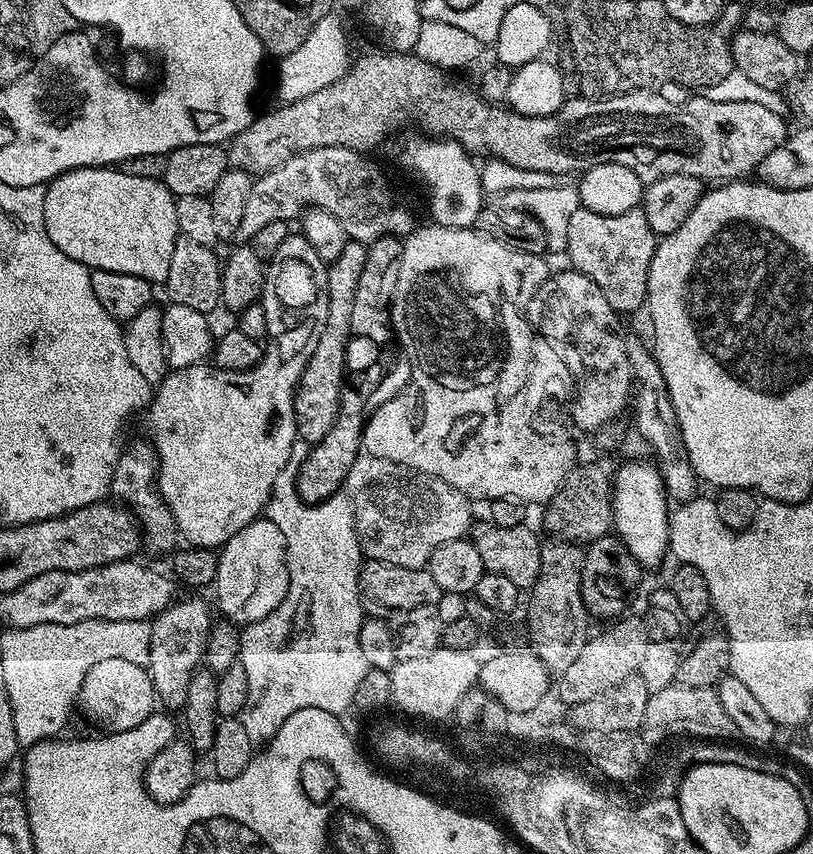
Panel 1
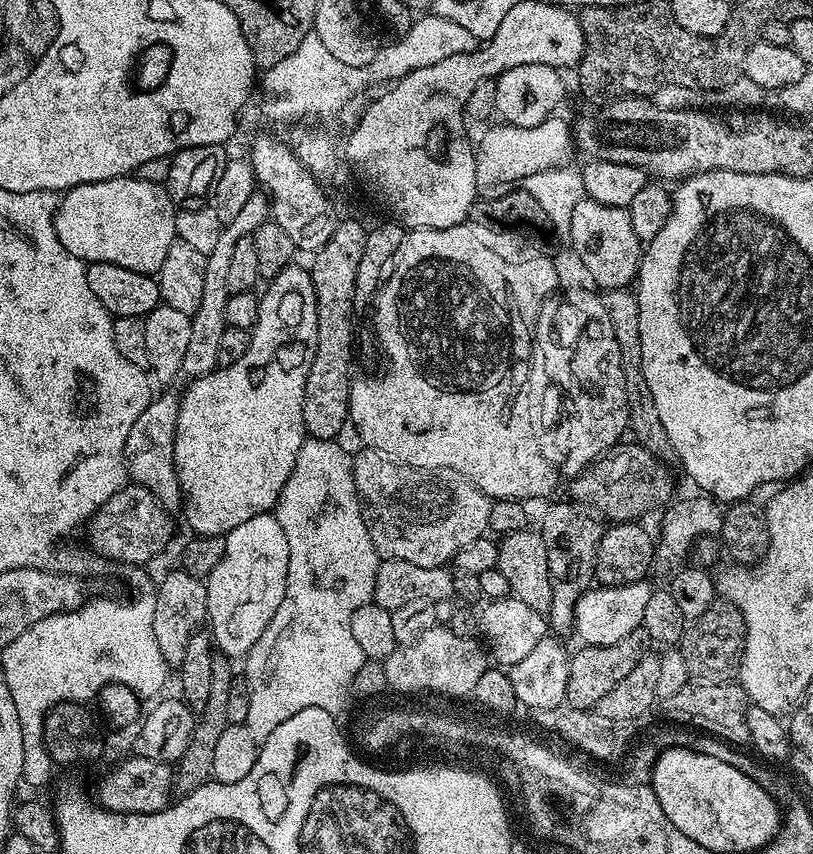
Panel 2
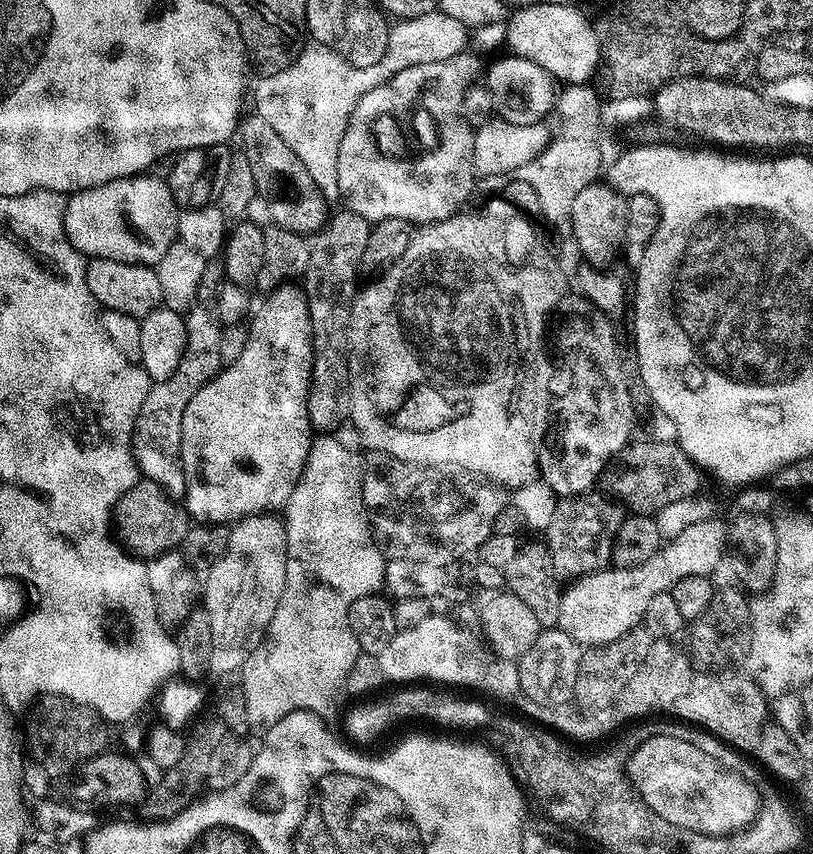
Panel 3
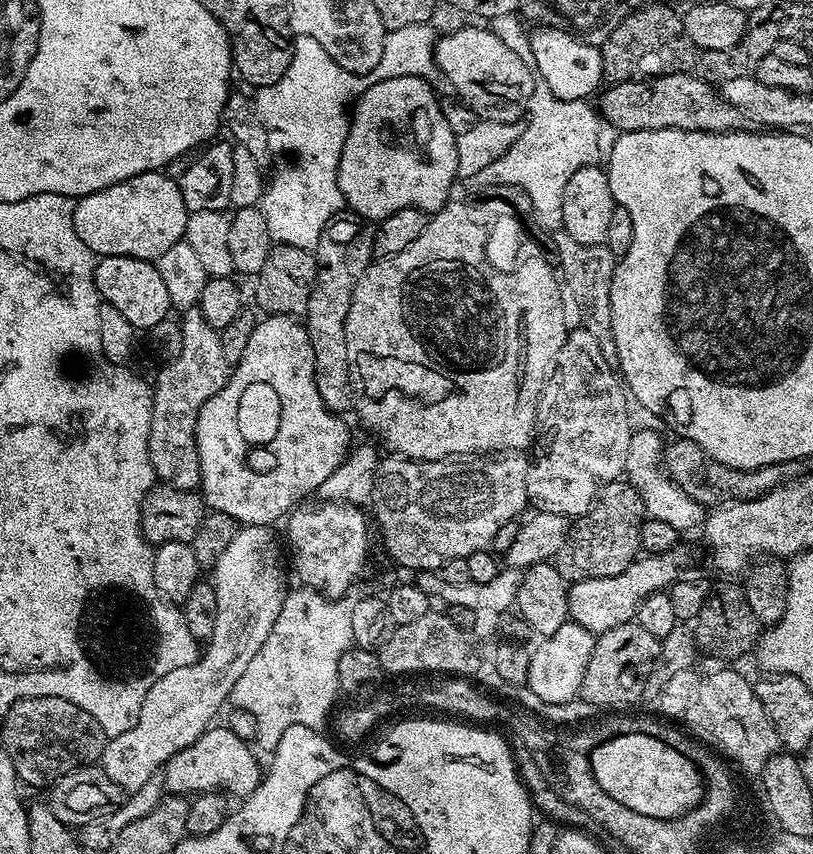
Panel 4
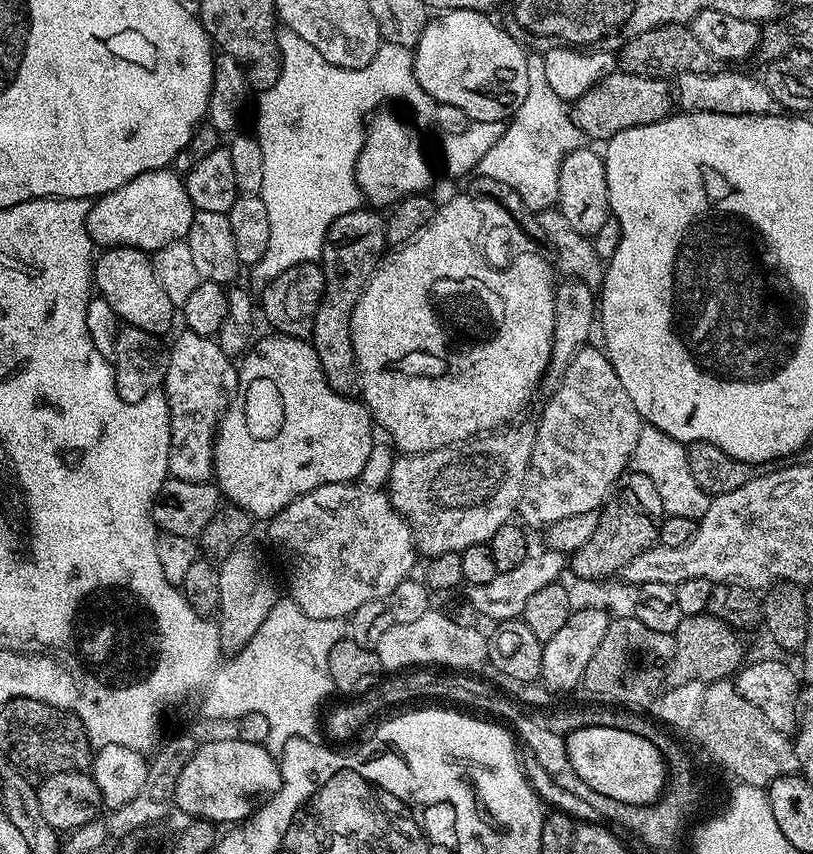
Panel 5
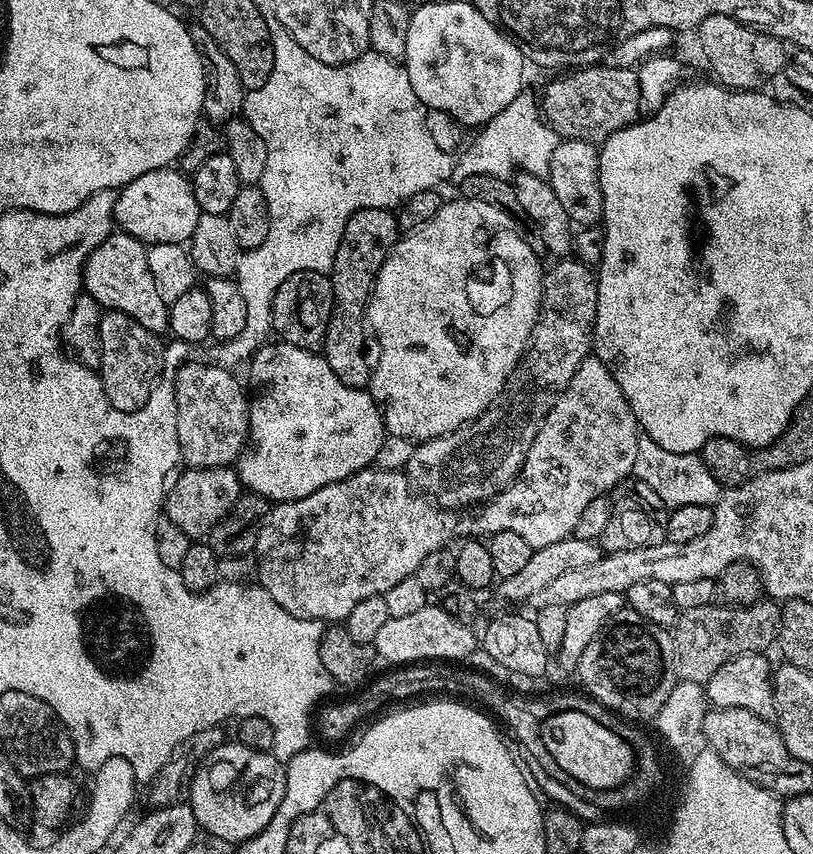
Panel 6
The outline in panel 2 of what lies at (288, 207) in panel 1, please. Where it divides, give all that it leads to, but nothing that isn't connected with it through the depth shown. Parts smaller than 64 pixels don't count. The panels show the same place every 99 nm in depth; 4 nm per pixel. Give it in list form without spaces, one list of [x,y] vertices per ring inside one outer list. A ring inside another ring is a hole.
[[[260,190],[253,192],[251,198],[242,206],[241,212],[221,227],[214,250],[210,250],[210,254],[204,257],[206,275],[202,285],[202,302],[198,302],[198,310],[191,313],[190,338],[186,345],[185,357],[181,360],[180,371],[184,376],[188,375],[188,378],[195,378],[216,371],[218,367],[218,345],[220,345],[222,334],[229,328],[226,322],[226,302],[232,295],[229,271],[230,261],[234,255],[234,245],[238,242],[238,238],[258,230],[258,226],[262,226],[264,221],[269,219],[269,216],[269,197]]]

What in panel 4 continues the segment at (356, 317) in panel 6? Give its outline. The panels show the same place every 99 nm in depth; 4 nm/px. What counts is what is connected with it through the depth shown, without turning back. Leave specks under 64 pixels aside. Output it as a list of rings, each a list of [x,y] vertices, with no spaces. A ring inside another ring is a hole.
[[[351,210],[341,211],[332,217],[331,222],[322,230],[322,238],[318,238],[318,246],[314,250],[316,258],[316,281],[310,290],[310,302],[302,323],[308,329],[308,337],[314,346],[314,382],[318,386],[318,395],[328,409],[337,414],[344,414],[353,407],[352,383],[346,358],[346,314],[350,314],[350,298],[354,298],[354,286],[358,278],[368,269],[374,257],[372,247],[376,237],[375,227]]]

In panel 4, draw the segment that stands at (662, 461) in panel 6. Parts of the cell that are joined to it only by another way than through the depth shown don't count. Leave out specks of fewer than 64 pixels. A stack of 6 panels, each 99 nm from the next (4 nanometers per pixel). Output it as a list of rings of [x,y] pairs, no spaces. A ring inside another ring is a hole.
[[[637,427],[632,434],[630,442],[630,454],[626,458],[626,472],[630,477],[630,482],[640,491],[640,497],[644,500],[644,511],[647,519],[667,522],[674,526],[681,534],[687,533],[688,520],[696,519],[697,522],[703,521],[706,516],[706,509],[703,504],[694,502],[690,494],[682,491],[675,480],[667,471],[659,468],[660,460],[656,456],[666,452],[664,440],[652,428]],[[632,475],[632,476],[631,476]]]

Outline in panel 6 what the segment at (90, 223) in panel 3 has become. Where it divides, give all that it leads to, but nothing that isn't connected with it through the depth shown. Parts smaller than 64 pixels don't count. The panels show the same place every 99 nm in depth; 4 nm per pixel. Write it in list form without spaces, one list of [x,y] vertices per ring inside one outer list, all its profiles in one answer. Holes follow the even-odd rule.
[[[172,166],[150,170],[150,174],[134,178],[134,182],[124,185],[116,193],[115,227],[138,238],[145,246],[184,244],[191,241],[200,214],[201,210],[194,198],[191,179]]]

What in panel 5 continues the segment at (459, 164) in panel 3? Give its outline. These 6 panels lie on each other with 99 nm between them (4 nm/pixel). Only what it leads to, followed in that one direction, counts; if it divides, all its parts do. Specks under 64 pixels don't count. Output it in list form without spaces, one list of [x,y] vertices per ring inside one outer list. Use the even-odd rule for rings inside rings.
[[[377,111],[367,121],[364,145],[356,163],[360,195],[372,206],[395,205],[406,196],[427,193],[432,184],[432,164],[424,153],[424,144],[419,134],[402,117],[388,111]]]

